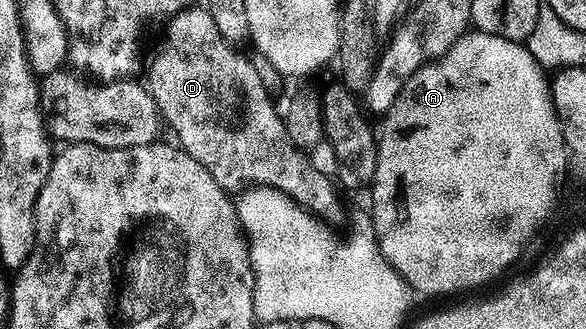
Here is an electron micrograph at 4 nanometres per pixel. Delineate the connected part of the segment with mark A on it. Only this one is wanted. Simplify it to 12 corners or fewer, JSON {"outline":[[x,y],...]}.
{"outline":[[473,28],[405,81],[371,183],[413,290],[493,274],[549,206],[560,118]]}

